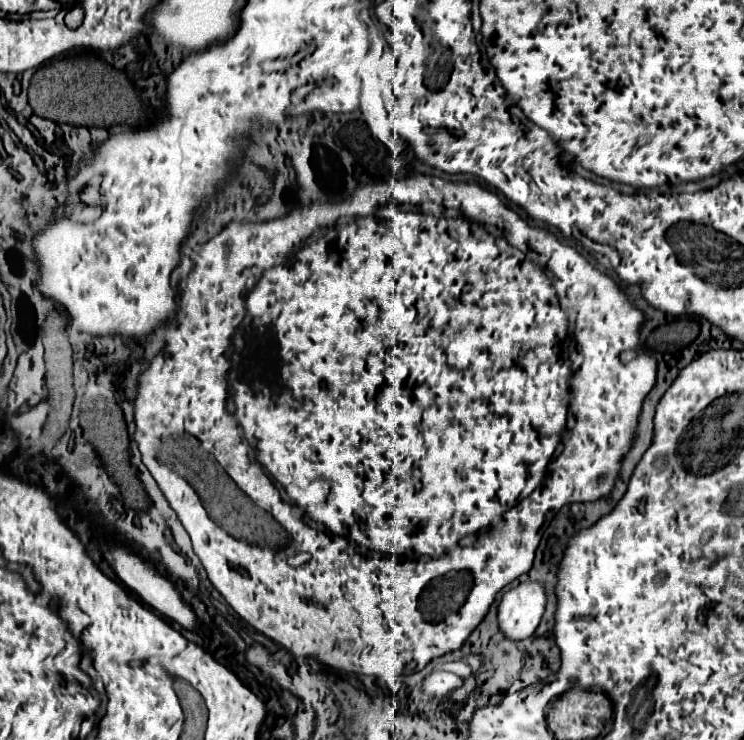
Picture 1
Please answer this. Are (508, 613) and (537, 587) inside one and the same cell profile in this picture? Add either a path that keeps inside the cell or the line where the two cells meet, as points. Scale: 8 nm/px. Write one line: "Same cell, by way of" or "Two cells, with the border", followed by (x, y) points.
Same cell, by way of (507, 607), (516, 605)

